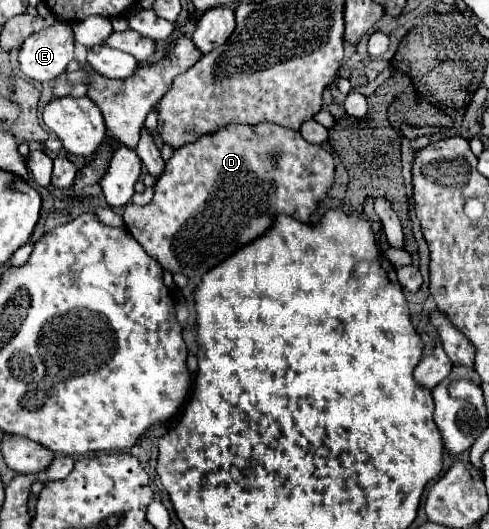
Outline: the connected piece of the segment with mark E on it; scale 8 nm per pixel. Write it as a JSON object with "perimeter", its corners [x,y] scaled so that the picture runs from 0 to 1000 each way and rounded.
{"perimeter":[[[112,43],[51,74],[39,93],[39,130],[72,153],[104,153],[149,115],[149,59],[133,43]]]}

